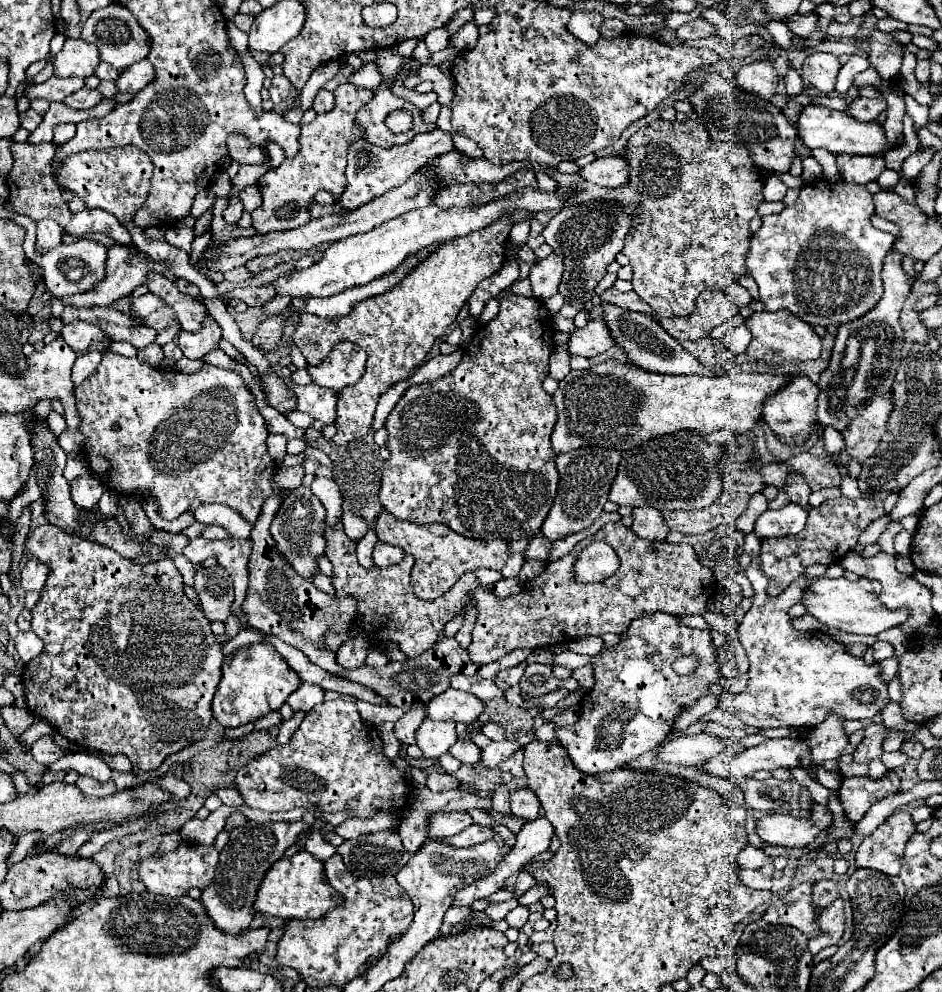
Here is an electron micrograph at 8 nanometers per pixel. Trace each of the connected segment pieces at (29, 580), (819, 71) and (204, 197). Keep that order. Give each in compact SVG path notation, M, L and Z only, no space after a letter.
M30 558L30 562L22 568L22 574L20 574L20 586L22 586L22 590L24 592L30 592L30 590L40 592L42 586L46 584L48 572L50 572L50 568L46 564L42 564L40 560Z
M814 52L804 60L800 74L806 84L812 84L820 92L832 92L836 86L836 76L840 68L842 64L838 56L826 54L826 52Z
M202 189L198 192L192 205L191 215L199 218L211 206L214 205L216 195L210 189Z

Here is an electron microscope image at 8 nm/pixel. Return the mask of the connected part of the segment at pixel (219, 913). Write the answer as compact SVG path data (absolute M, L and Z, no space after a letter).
M248 820L250 824L238 826L230 832L230 840L220 852L218 872L214 872L214 880L210 886L202 890L202 904L206 906L208 916L214 920L214 924L222 932L240 934L250 926L254 920L254 898L256 892L264 880L264 874L272 868L276 860L282 858L288 846L296 842L296 836L307 829L307 824L301 820L286 824L286 822L270 822L270 824L258 824Z

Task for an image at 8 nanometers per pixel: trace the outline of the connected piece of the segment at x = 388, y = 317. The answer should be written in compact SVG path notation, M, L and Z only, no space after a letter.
M502 216L498 222L446 242L442 248L422 260L394 290L362 300L354 306L352 314L338 320L322 320L312 314L300 316L300 326L294 332L294 342L304 354L308 366L320 366L328 352L338 342L354 342L366 350L366 374L358 383L349 386L338 396L338 434L332 438L336 444L362 440L362 436L374 434L370 424L382 392L400 380L406 380L414 368L418 368L436 338L456 320L464 302L472 296L476 286L496 274L504 262L504 248L510 234L510 216Z

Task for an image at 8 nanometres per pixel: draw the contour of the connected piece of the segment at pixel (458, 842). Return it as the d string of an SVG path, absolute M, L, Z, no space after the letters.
M472 824L470 828L462 830L458 836L452 836L450 840L442 840L444 844L450 844L452 848L470 848L474 844L480 844L480 842L486 842L490 840L494 834L492 828L484 828L484 826L478 826L478 824Z

